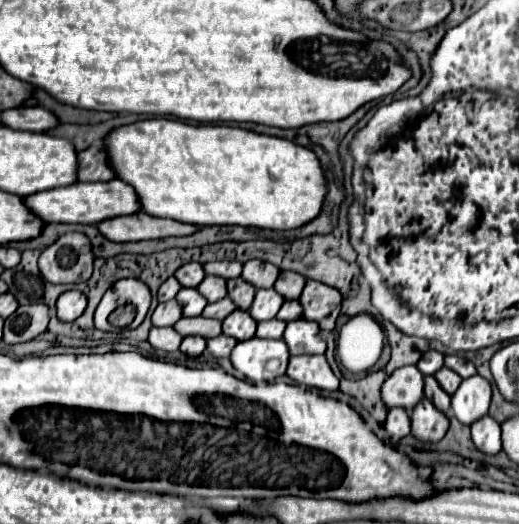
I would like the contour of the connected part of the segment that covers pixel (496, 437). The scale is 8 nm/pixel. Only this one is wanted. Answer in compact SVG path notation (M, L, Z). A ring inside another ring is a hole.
M483 416L471 424L471 438L483 454L495 456L501 452L501 426L491 416Z

